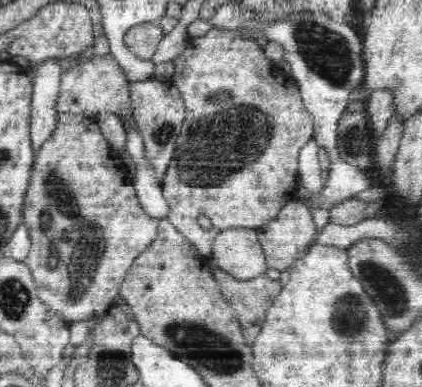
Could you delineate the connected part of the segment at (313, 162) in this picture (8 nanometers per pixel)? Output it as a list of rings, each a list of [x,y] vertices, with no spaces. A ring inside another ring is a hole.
[[[313,138],[302,146],[298,156],[298,171],[305,189],[319,193],[323,188],[323,172],[319,158],[320,146]]]

